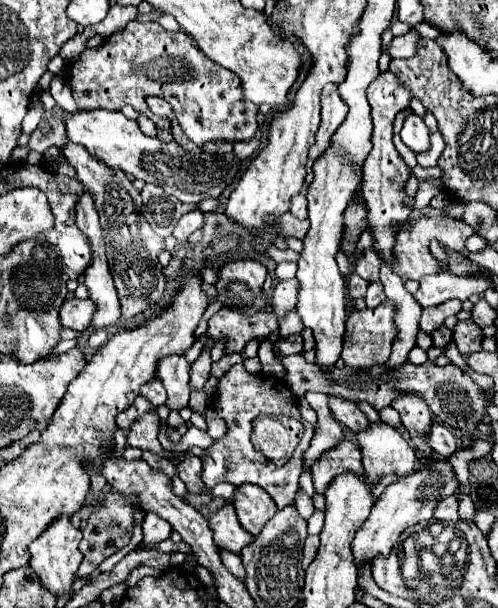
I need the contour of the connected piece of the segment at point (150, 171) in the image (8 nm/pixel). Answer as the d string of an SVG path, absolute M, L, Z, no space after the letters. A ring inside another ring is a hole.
M82 111L70 113L66 117L66 135L70 141L86 147L94 157L106 165L120 167L126 175L142 179L152 185L160 185L168 195L178 197L182 203L198 203L202 199L218 199L220 193L230 187L238 171L242 169L234 153L188 153L176 141L160 141L158 137L148 137L140 131L138 123L126 119L120 111Z

